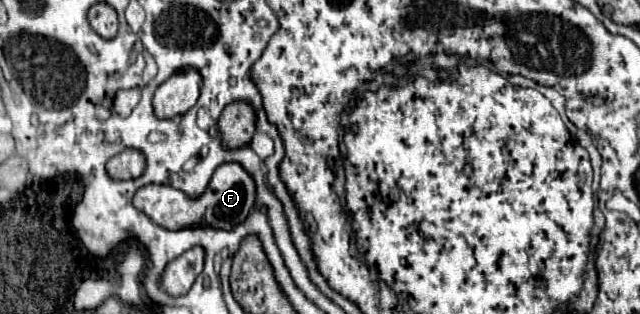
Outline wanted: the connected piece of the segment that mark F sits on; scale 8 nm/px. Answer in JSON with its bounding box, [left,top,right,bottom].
[133,163,255,231]

